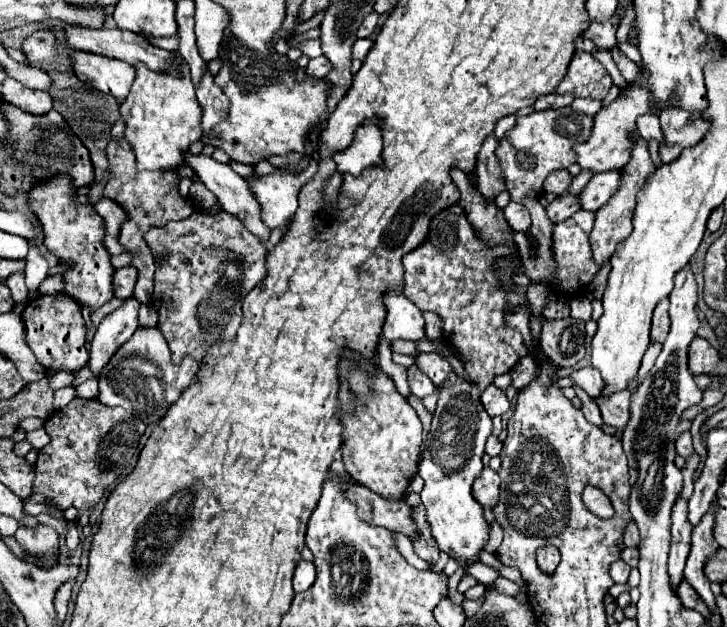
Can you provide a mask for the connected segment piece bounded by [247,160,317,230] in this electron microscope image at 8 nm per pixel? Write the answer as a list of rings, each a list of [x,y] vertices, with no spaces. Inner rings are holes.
[[[311,160],[311,164],[299,176],[275,170],[271,176],[247,178],[249,190],[253,192],[255,200],[261,204],[261,218],[269,228],[277,226],[285,226],[285,230],[289,228],[289,222],[297,210],[297,194],[301,186],[315,172],[317,172],[317,162]]]

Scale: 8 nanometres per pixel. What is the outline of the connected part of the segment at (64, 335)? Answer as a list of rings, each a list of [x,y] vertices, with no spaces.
[[[53,294],[53,296],[37,296],[27,302],[27,308],[21,312],[27,332],[27,344],[33,350],[37,362],[47,368],[61,368],[61,370],[79,370],[89,360],[85,350],[85,320],[81,316],[79,304],[71,300],[67,294]]]

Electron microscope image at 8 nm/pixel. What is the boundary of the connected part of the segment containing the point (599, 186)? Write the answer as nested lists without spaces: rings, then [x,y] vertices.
[[[621,170],[595,174],[577,196],[581,210],[593,210],[593,212],[599,210],[611,198],[611,194],[617,190],[619,182],[621,182]]]

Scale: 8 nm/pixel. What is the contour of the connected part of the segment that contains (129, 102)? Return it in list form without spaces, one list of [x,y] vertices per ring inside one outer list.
[[[135,64],[137,78],[131,86],[129,96],[121,102],[121,118],[125,120],[125,138],[131,142],[133,152],[137,156],[137,168],[139,170],[175,170],[183,164],[183,154],[187,152],[189,144],[193,140],[199,140],[203,134],[201,128],[201,116],[203,110],[195,96],[195,86],[189,78],[187,66],[183,66],[183,72],[179,76],[171,76],[169,72],[151,72],[149,68],[143,68],[143,64]]]

